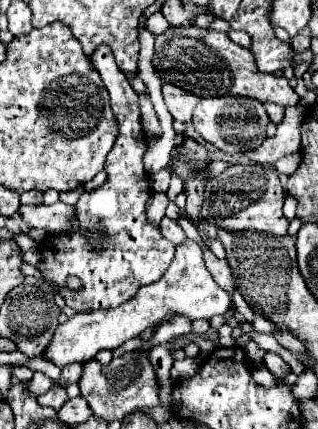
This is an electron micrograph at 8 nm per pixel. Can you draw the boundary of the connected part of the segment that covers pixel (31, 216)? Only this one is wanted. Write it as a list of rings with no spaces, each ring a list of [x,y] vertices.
[[[55,202],[51,206],[21,204],[19,214],[31,228],[43,228],[43,230],[47,230],[47,234],[65,234],[67,226],[73,224],[73,220],[75,220],[73,206],[67,206],[63,202]]]

